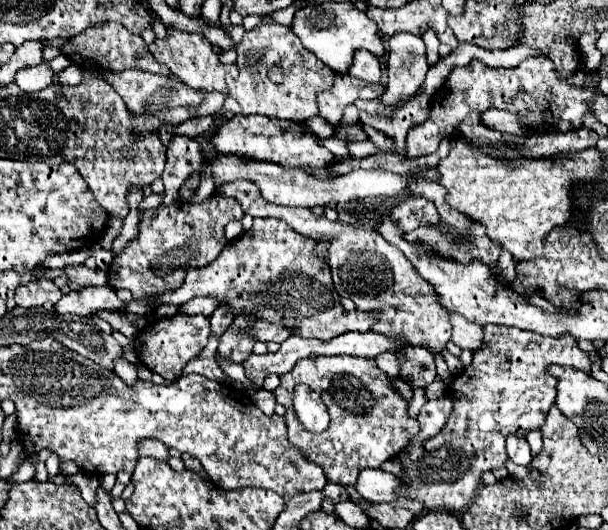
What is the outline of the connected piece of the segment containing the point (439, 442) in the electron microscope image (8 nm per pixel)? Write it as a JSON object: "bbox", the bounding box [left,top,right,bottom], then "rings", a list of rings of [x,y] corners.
{"bbox":[400,325,592,513],"rings":[[[486,325],[484,327],[484,345],[482,349],[474,351],[472,363],[450,383],[448,395],[452,397],[454,409],[444,425],[444,429],[428,439],[424,445],[416,445],[410,453],[406,453],[400,461],[404,465],[402,481],[406,483],[406,491],[400,491],[404,497],[420,499],[426,503],[430,511],[450,511],[460,513],[466,509],[478,487],[482,487],[482,473],[494,471],[506,465],[506,437],[526,437],[528,431],[540,429],[544,417],[548,415],[550,407],[554,405],[556,397],[556,377],[548,375],[548,365],[566,365],[574,369],[582,369],[590,375],[592,357],[588,351],[578,347],[574,337],[540,337],[536,333],[528,333],[522,329],[512,329],[504,325]]]}

